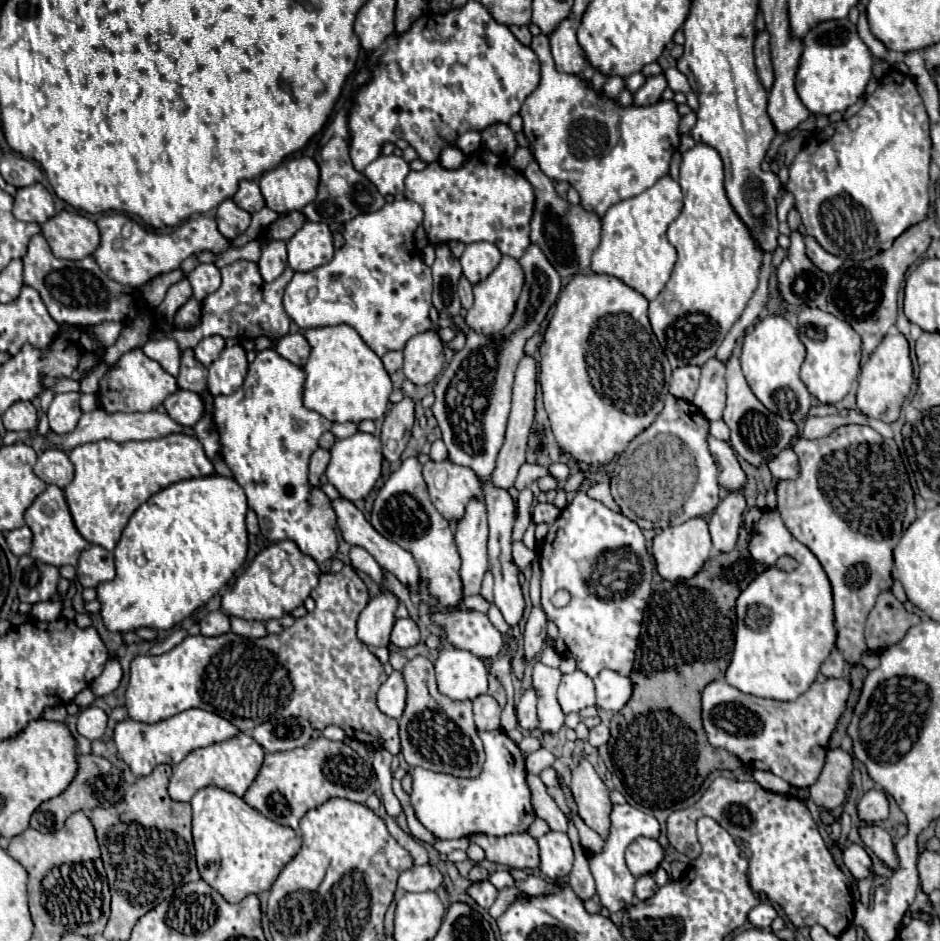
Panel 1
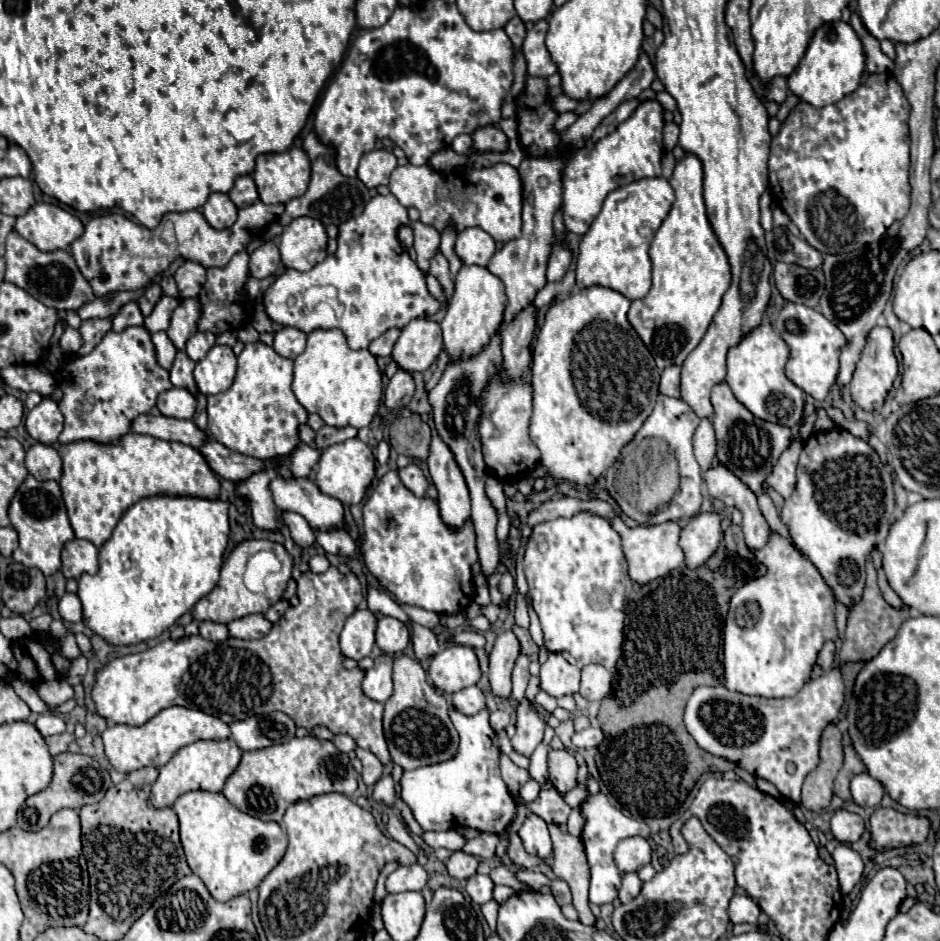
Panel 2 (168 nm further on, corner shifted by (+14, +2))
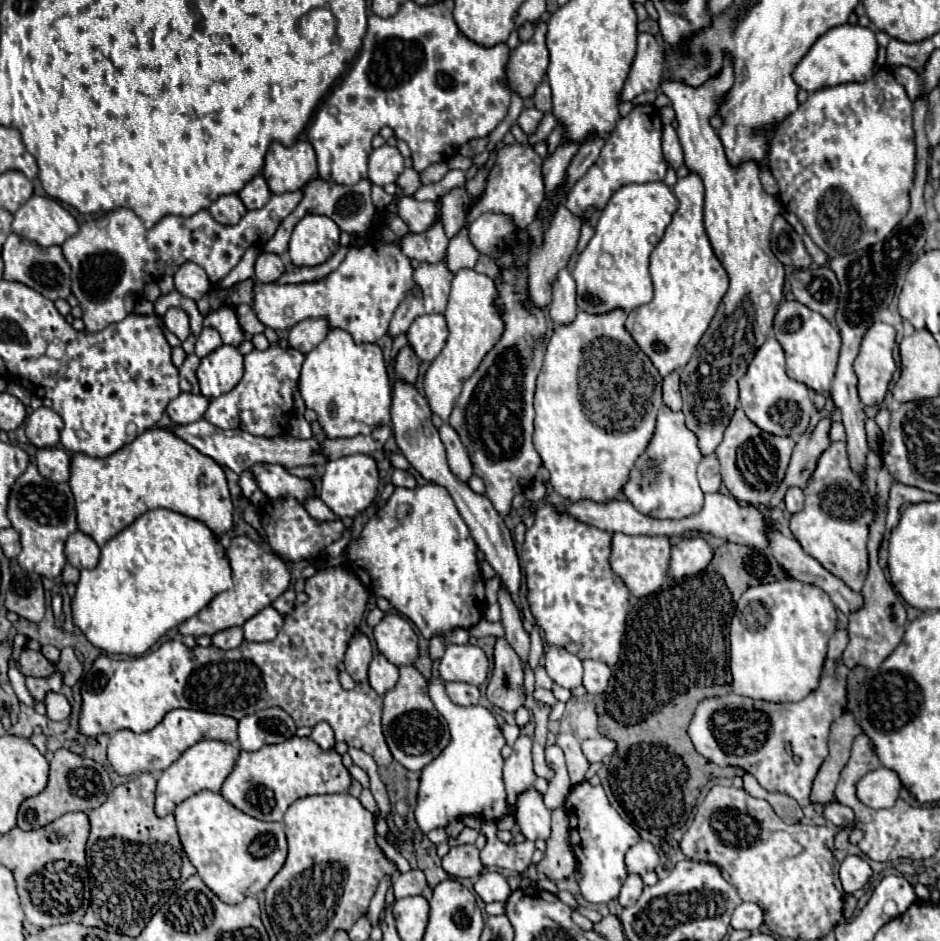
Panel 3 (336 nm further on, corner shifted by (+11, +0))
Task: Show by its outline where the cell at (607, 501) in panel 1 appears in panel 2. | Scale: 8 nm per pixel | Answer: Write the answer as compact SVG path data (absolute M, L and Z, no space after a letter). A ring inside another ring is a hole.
M615 517L611 520L611 525L622 536L622 548L624 548L624 556L628 560L630 578L636 580L638 584L648 584L660 576L666 576L668 572L672 572L684 564L684 552L678 544L680 532L682 532L678 522L664 522L658 526L630 528L624 524L620 517Z

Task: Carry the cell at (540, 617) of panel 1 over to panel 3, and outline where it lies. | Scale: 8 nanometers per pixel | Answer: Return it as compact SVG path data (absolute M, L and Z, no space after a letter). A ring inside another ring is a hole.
M505 638L495 644L495 668L487 684L487 700L505 712L517 712L525 704L523 664Z

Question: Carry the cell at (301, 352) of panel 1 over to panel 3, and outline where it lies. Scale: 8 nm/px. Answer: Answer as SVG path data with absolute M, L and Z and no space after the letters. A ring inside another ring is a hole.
M305 318L299 324L291 328L289 334L289 346L307 354L311 352L329 332L329 322L327 318Z

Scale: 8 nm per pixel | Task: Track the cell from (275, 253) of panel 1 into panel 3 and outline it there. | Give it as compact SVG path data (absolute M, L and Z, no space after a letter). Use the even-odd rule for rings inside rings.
M261 252L261 256L255 262L255 280L257 282L277 282L283 270L285 270L285 264L279 256Z

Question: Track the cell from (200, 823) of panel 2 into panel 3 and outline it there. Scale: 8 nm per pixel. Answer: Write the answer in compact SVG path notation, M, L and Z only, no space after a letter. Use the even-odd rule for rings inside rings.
M209 790L193 794L177 806L175 820L187 858L197 868L201 880L227 904L239 904L247 896L265 890L285 864L285 824L251 818L221 794Z

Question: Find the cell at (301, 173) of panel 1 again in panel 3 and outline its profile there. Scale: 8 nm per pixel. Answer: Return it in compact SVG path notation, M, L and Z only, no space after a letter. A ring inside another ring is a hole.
M303 140L293 146L273 142L265 156L263 176L273 194L293 192L303 188L317 174L317 160L313 146Z

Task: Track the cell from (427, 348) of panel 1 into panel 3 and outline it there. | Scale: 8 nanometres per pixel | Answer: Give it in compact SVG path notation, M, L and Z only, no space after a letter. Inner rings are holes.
M443 314L417 316L411 328L407 330L409 344L415 348L415 354L425 362L431 362L441 352L441 348L445 346L447 334L449 330Z

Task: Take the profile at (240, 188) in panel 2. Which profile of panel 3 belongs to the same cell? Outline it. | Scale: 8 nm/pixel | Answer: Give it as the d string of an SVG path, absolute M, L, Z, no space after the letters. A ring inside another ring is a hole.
M257 174L241 192L239 192L243 204L247 206L247 210L255 210L255 208L263 208L269 198L271 198L271 190L263 178L263 174Z

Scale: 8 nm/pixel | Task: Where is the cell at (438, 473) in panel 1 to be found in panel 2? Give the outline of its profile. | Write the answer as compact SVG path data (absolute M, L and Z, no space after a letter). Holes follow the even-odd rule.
M408 464L406 468L400 468L398 474L400 474L400 480L404 482L404 486L408 490L412 490L420 498L426 496L428 488L430 488L430 482L428 482L428 478L422 474L422 470L416 464Z

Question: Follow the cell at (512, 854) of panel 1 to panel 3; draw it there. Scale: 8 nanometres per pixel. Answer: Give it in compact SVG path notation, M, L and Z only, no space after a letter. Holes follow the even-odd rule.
M563 808L553 810L551 836L545 840L545 858L539 862L539 872L551 880L573 878L577 872L571 844L567 844L567 814Z

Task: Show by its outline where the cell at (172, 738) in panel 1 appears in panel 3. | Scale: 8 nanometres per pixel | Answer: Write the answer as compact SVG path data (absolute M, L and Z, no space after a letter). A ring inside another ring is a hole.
M171 710L167 716L149 732L135 734L131 730L119 730L111 736L109 742L109 762L113 770L121 776L137 774L137 772L159 772L169 768L189 746L197 744L199 740L223 740L223 742L237 742L237 720L223 714L209 714L201 710Z

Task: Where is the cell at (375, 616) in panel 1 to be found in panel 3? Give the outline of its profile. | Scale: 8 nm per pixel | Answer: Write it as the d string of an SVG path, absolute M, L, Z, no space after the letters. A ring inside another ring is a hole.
M359 634L351 640L347 654L345 654L345 668L349 676L359 684L367 680L367 668L371 662L371 642L365 634Z

